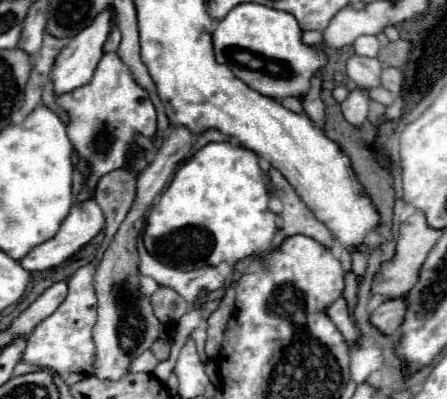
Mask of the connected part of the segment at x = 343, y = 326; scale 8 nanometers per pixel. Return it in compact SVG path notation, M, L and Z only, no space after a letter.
M340 297L338 301L334 301L330 307L326 307L326 311L324 311L328 317L330 317L330 321L340 329L340 333L344 335L344 339L348 341L348 343L354 343L356 341L356 327L354 327L354 321L352 321L352 317L350 317L350 313L348 313L348 307L346 307L346 301Z

